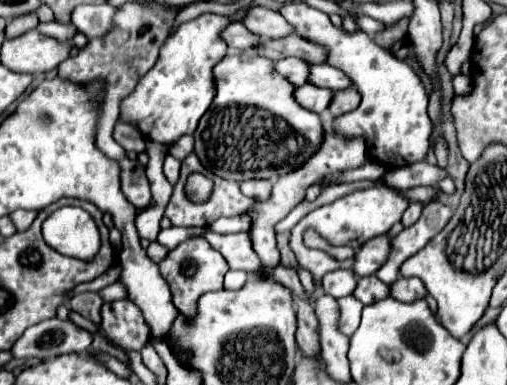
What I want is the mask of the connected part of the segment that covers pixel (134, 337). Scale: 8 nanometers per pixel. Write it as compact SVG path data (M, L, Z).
M132 300L106 302L102 306L100 328L122 350L142 350L150 340L150 328Z

